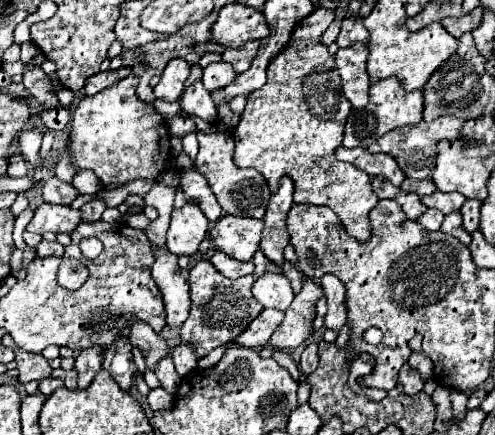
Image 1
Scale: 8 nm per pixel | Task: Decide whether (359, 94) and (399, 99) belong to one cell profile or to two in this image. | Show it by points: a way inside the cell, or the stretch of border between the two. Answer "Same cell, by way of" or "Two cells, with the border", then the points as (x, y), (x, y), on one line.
Two cells, with the border (352, 109), (365, 108), (370, 98), (370, 87), (372, 86), (372, 83)

